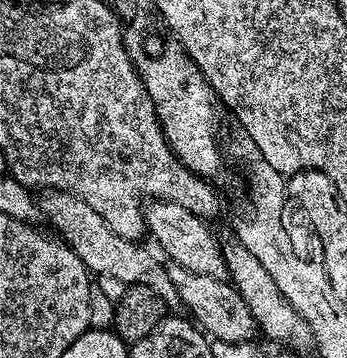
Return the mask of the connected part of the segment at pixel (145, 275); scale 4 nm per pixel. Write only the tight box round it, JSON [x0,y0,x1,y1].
[39,190,180,305]

